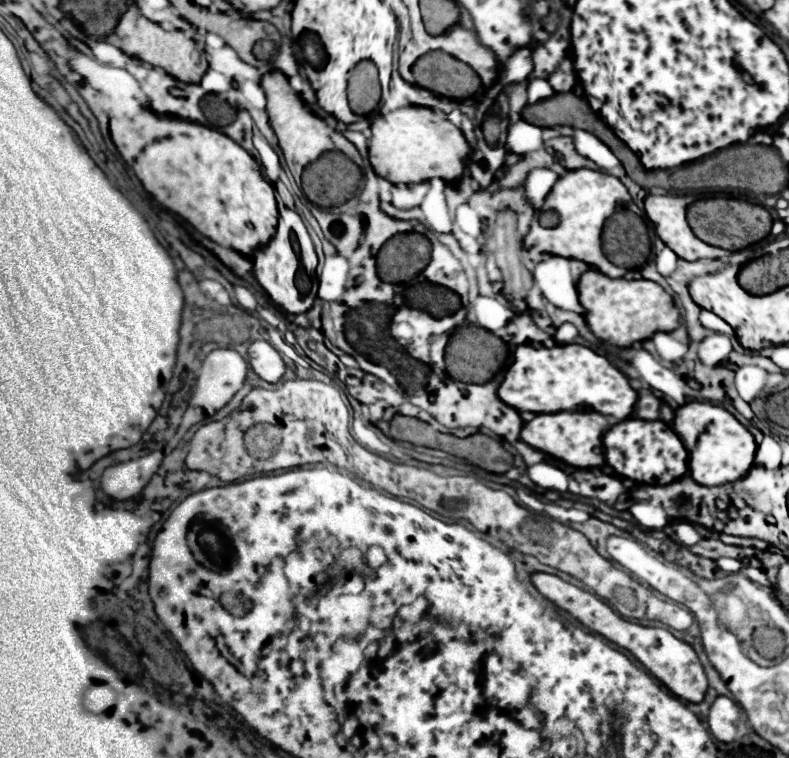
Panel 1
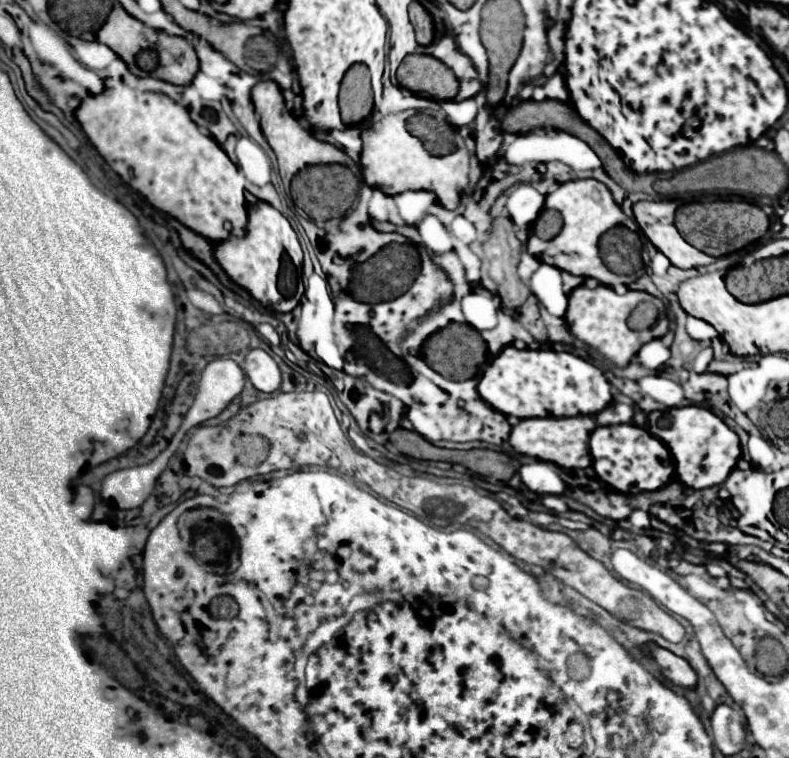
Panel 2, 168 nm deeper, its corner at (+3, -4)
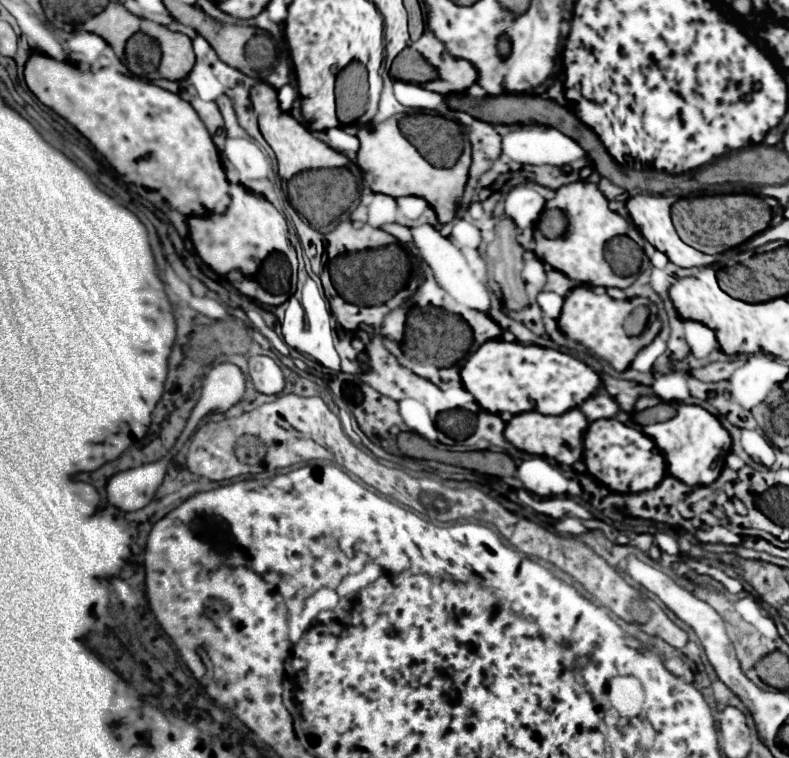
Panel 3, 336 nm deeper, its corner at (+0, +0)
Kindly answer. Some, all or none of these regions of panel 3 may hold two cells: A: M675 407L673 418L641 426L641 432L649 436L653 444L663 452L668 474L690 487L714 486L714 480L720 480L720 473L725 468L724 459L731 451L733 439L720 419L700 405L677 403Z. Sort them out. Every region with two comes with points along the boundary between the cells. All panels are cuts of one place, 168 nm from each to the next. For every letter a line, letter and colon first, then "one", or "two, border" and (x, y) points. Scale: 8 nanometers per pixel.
A: one

